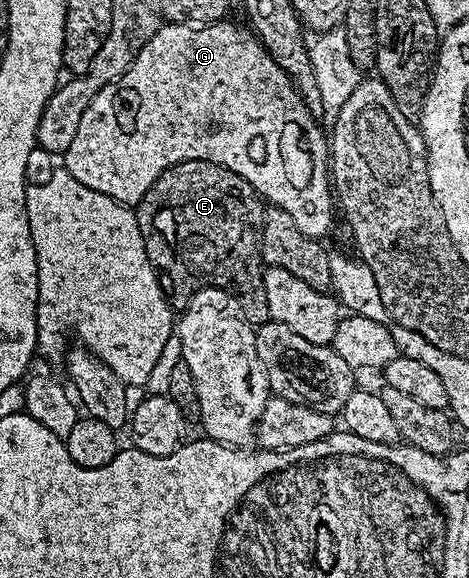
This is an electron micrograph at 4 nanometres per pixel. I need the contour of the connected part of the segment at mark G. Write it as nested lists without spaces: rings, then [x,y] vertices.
[[[223,21],[205,25],[191,25],[189,23],[162,25],[156,34],[142,46],[140,53],[132,61],[128,73],[124,73],[112,85],[100,89],[100,93],[96,93],[92,105],[88,105],[88,109],[84,109],[84,118],[80,120],[76,138],[72,140],[72,145],[68,145],[66,150],[64,169],[68,173],[72,173],[72,177],[76,177],[76,181],[80,181],[80,185],[88,185],[88,189],[104,193],[118,203],[136,205],[168,168],[176,166],[177,163],[186,163],[190,159],[203,159],[209,163],[224,165],[228,169],[232,169],[232,173],[244,177],[244,181],[251,183],[255,192],[267,204],[280,207],[286,213],[291,214],[292,219],[296,221],[296,227],[302,233],[310,239],[321,240],[322,235],[328,234],[330,226],[334,223],[334,203],[336,207],[336,199],[332,194],[332,167],[328,162],[330,149],[327,132],[325,135],[318,128],[319,120],[306,108],[306,103],[298,94],[294,82],[288,77],[288,73],[284,73],[284,69],[280,69],[280,65],[276,65],[274,58],[264,50],[262,44],[245,26],[243,26],[244,28],[237,27],[236,24],[230,22]]]

